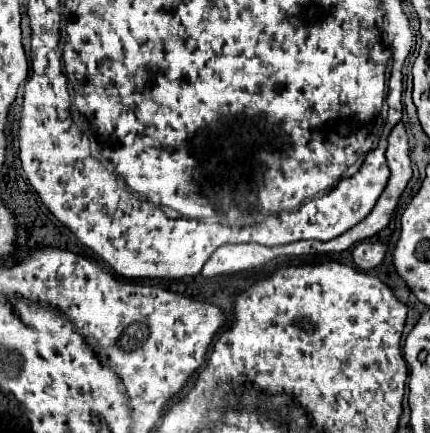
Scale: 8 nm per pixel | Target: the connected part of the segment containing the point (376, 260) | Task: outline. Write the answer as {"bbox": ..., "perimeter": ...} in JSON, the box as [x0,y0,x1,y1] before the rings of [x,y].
{"bbox":[351,242,385,270],"perimeter":[[[363,242],[363,244],[357,244],[351,252],[351,258],[355,262],[357,268],[361,270],[371,270],[375,268],[377,264],[381,264],[383,256],[385,256],[385,244],[381,242]]]}

